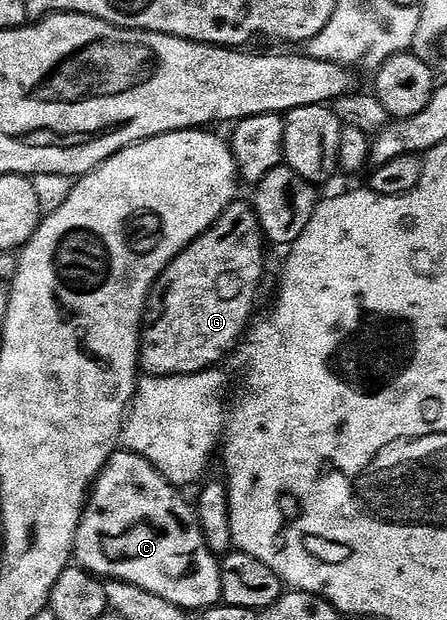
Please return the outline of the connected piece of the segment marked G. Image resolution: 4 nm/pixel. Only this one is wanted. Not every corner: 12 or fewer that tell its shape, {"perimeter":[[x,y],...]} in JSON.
{"perimeter":[[234,202],[157,280],[142,353],[176,375],[242,343],[265,276],[252,203]]}

